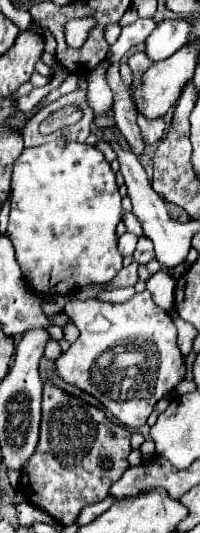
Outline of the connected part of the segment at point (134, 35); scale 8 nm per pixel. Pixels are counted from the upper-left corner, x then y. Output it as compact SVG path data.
M141 17L141 19L137 19L135 23L123 27L119 41L117 41L115 45L111 45L107 59L109 59L111 63L117 63L133 45L143 43L143 41L151 35L151 31L153 31L155 27L157 27L157 21L151 19L151 17L145 17L145 19Z

